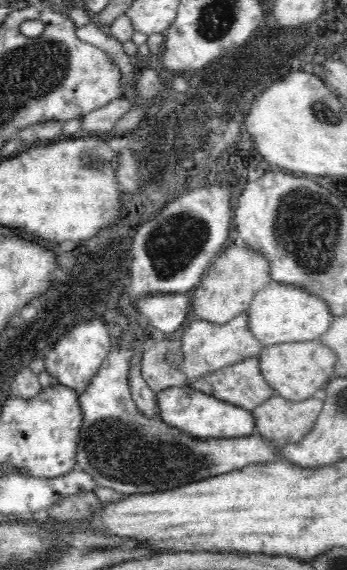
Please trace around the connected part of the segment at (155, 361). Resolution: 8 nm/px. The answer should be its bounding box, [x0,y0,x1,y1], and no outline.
[140,336,186,391]

